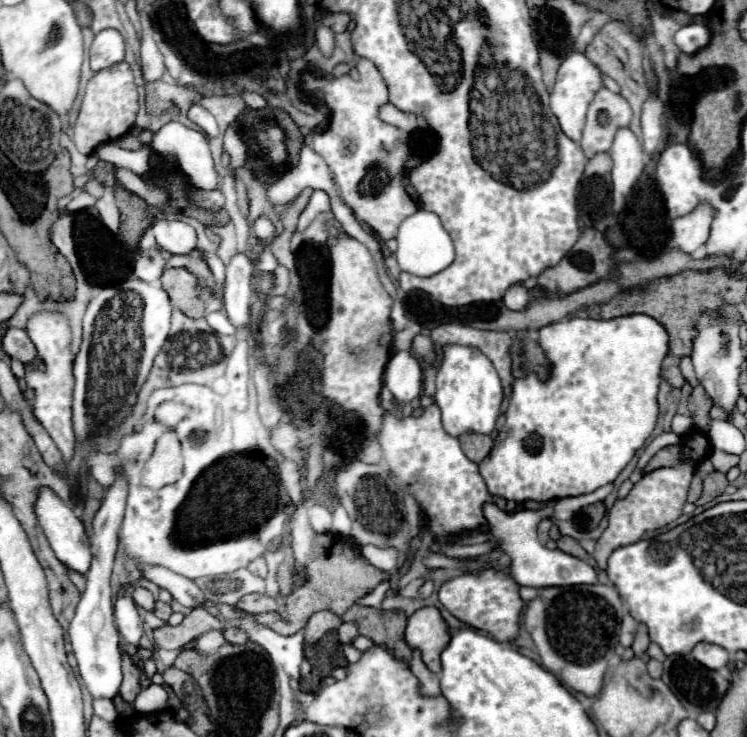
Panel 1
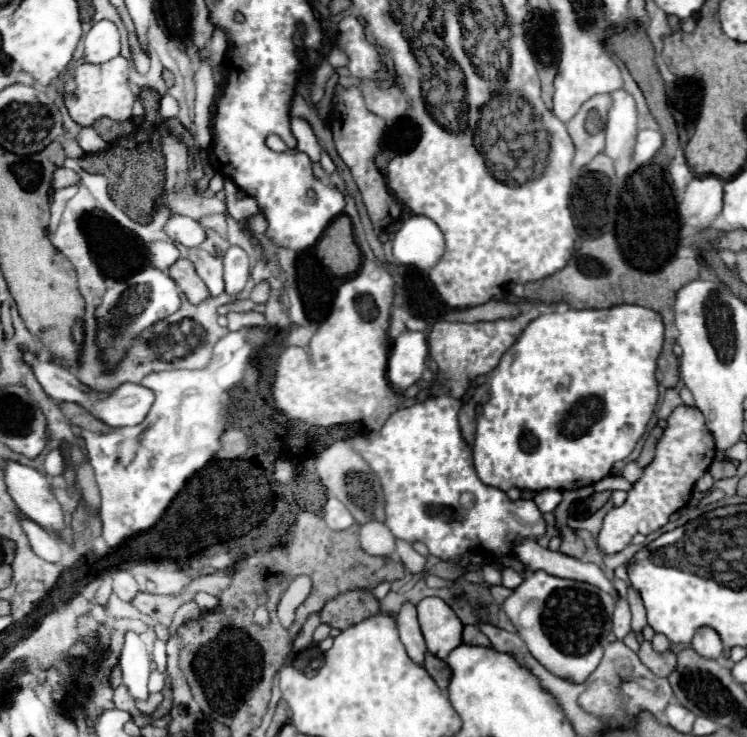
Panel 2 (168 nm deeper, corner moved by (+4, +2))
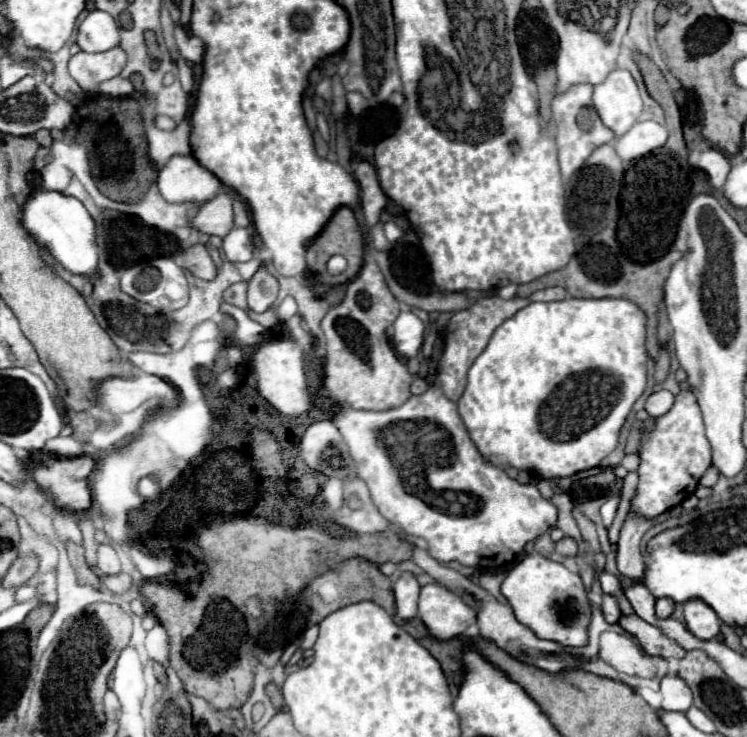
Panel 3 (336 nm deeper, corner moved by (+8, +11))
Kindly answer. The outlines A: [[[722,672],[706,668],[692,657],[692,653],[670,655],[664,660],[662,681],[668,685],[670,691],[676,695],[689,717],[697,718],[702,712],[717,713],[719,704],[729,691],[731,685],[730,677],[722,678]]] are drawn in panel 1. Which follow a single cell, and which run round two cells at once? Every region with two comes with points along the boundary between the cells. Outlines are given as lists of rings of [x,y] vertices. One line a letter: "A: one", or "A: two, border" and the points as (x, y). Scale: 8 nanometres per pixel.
A: one

